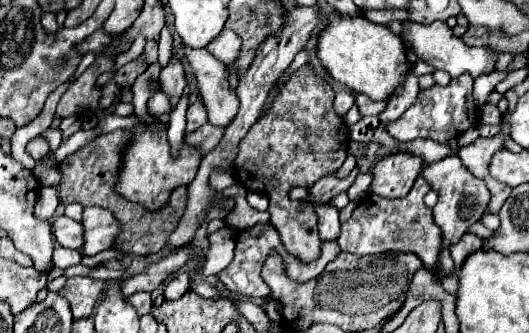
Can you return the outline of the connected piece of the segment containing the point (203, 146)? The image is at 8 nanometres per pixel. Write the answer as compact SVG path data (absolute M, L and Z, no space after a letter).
M204 124L202 128L194 130L192 134L186 134L186 142L188 142L188 146L196 148L204 156L204 154L208 154L220 142L222 132L224 132L224 128L220 128L220 126Z

